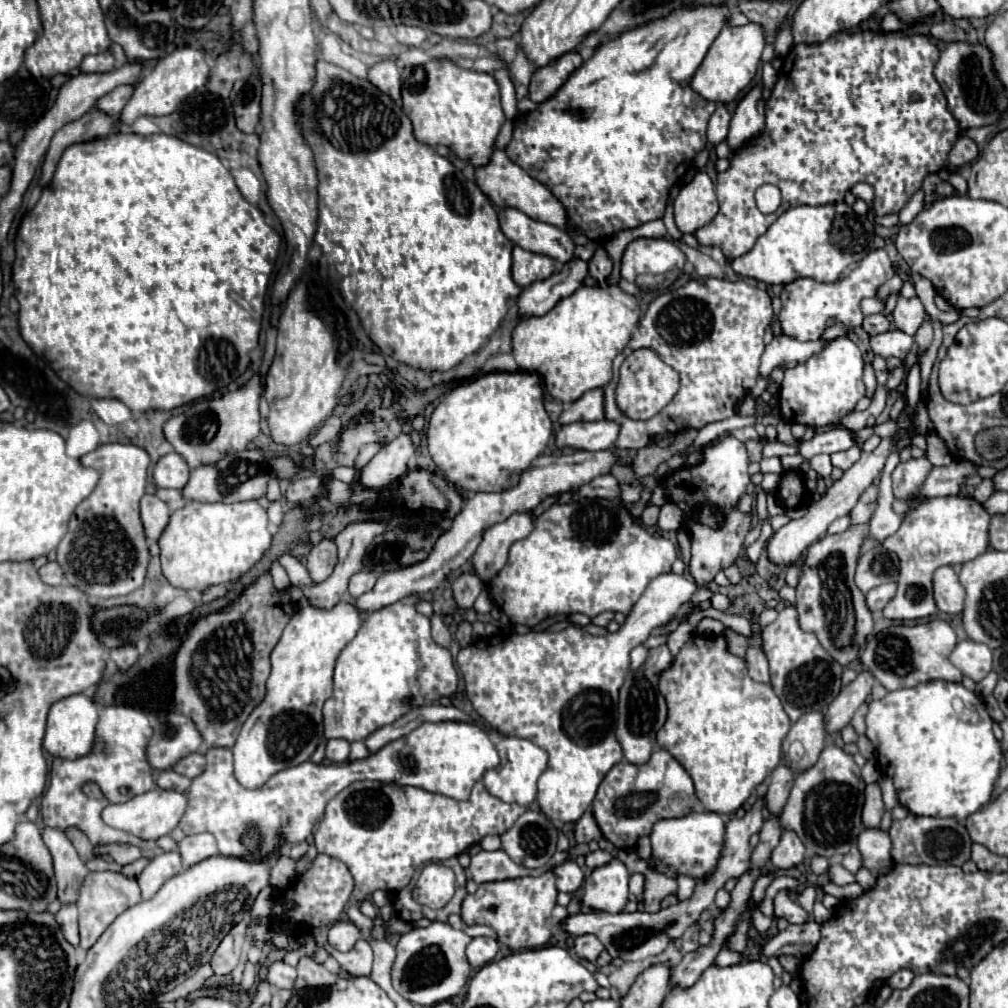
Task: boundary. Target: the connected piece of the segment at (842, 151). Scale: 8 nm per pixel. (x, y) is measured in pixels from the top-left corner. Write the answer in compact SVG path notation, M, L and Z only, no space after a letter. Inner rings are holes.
M841 31L819 45L793 45L783 59L779 81L765 105L765 131L735 153L731 167L717 175L719 213L709 225L695 233L697 241L705 247L721 247L727 259L735 259L747 253L757 237L761 237L789 207L843 201L843 195L855 183L869 183L875 187L875 215L899 213L905 201L921 187L925 175L945 167L947 153L961 133L959 123L947 111L945 95L933 77L937 57L939 49L931 37L907 37L903 33L875 35L871 31ZM765 183L777 185L783 195L775 215L763 215L753 199L755 189Z

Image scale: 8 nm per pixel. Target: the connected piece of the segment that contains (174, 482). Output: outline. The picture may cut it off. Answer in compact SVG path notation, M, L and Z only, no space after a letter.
M173 451L173 453L169 453L157 461L155 471L153 471L153 479L155 479L157 487L183 489L187 485L189 471L191 469L187 467L185 459Z

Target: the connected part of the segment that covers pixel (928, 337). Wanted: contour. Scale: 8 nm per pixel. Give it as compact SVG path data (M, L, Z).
M927 319L923 325L921 325L921 329L917 331L917 335L915 335L915 343L917 343L917 347L919 347L919 355L923 355L925 351L927 351L927 347L931 345L931 341L933 341L933 327L931 327L931 319Z

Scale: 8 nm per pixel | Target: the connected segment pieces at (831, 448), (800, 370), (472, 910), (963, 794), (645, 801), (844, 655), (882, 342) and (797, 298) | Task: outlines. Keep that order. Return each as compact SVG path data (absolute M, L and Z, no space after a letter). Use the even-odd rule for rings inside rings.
M843 427L843 429L833 429L833 431L827 431L827 433L815 435L811 441L799 445L799 453L801 453L803 459L809 461L817 453L829 453L831 455L831 453L837 453L837 451L847 451L853 445L859 445L855 431Z
M837 337L819 355L809 357L809 361L793 369L785 369L785 377L779 389L779 411L787 423L819 427L835 423L843 415L851 413L863 395L865 385L861 351L849 337Z
M545 871L539 877L521 877L521 879L505 879L493 883L481 883L479 889L465 897L461 907L461 919L465 925L489 925L499 933L499 943L509 949L535 949L543 947L549 937L549 921L551 911L557 903L557 887L555 875Z
M919 683L917 687L897 689L887 693L883 699L871 701L865 721L867 737L877 749L881 769L893 777L901 805L905 805L913 815L953 817L957 821L965 821L967 815L979 811L991 801L1001 773L1003 749L993 735L993 719L977 693L965 689L961 683Z
M657 749L643 765L621 761L607 773L595 795L593 815L605 839L609 839L617 849L631 849L637 845L639 837L651 833L651 827L659 819L685 817L693 803L695 791L691 777L671 753Z
M873 483L861 495L851 511L851 525L839 535L825 535L815 541L803 559L803 577L797 585L797 613L803 631L815 633L823 649L839 663L849 665L859 659L867 635L873 631L873 613L867 607L865 593L855 585L855 567L861 545L869 537L869 521L877 509L879 487Z
M893 329L893 331L885 331L879 335L871 337L871 349L875 355L881 355L883 359L887 357L897 357L897 359L905 359L905 355L909 353L913 345L913 337Z
M875 249L857 265L851 265L849 269L845 269L845 273L833 283L817 283L807 277L795 279L783 285L781 289L781 301L783 301L783 309L779 313L781 331L797 341L815 341L823 335L829 319L837 319L849 329L859 327L863 319L861 301L867 297L877 297L879 287L885 285L893 275L895 275L895 269L887 251Z

